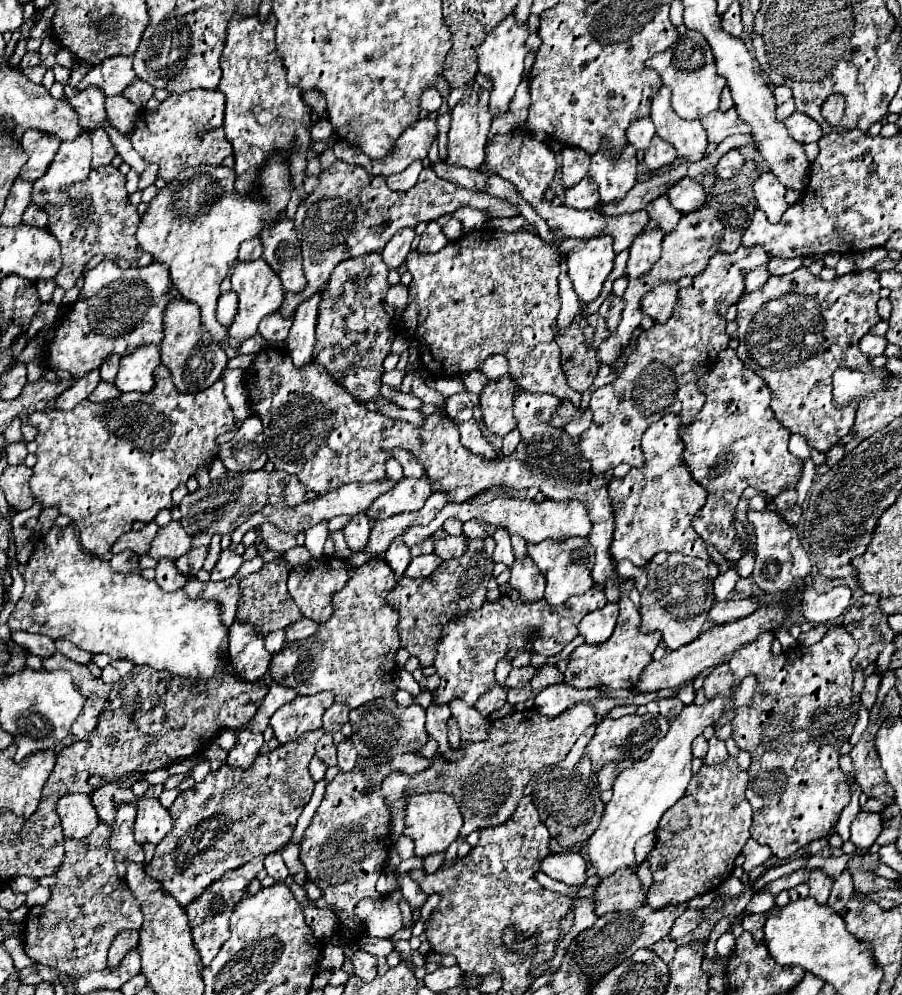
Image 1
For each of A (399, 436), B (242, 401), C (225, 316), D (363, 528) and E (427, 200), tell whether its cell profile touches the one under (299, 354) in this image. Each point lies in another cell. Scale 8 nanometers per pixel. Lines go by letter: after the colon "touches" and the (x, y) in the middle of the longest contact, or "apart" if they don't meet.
A: touches (292, 360)
B: apart
C: apart
D: apart
E: touches (305, 298)

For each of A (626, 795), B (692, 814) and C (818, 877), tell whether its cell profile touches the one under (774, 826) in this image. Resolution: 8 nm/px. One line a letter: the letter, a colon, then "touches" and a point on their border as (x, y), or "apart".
A: touches (753, 696)
B: touches (749, 803)
C: apart

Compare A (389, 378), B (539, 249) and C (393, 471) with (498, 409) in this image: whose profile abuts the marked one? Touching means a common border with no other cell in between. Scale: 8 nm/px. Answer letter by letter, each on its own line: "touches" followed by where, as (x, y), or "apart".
A: apart
B: touches (514, 380)
C: apart

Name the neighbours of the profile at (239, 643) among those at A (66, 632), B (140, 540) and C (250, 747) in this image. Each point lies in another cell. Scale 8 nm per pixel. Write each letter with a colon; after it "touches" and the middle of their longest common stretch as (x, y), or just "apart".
A: touches (230, 659)
B: apart
C: apart

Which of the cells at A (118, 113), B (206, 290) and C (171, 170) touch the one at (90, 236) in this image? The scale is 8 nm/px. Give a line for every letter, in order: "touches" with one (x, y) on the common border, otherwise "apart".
A: apart
B: touches (139, 243)
C: apart

